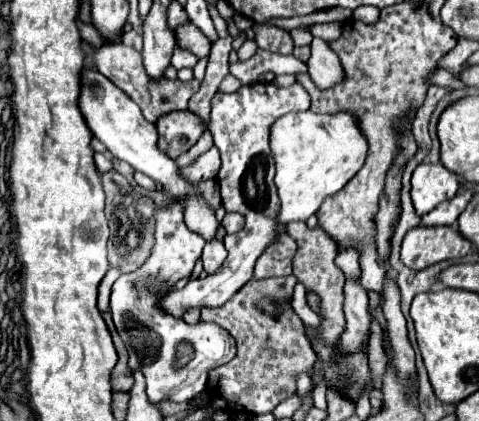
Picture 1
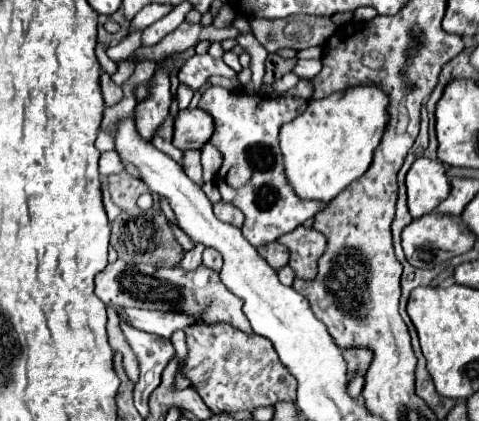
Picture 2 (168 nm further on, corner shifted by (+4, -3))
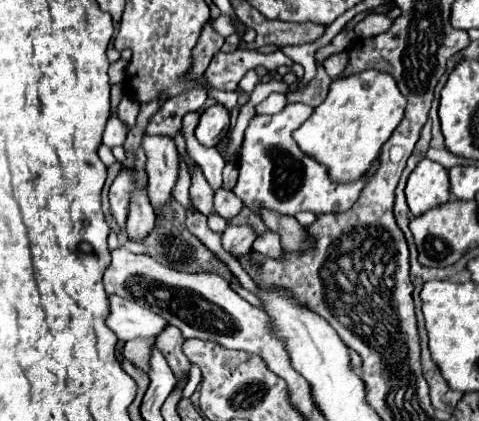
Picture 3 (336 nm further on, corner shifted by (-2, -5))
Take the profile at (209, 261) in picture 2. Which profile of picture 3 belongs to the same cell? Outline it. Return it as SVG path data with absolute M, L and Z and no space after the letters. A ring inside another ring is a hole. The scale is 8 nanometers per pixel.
M230 225L222 235L222 249L228 251L234 259L238 259L240 255L244 255L252 249L254 239L256 239L256 235L252 229Z

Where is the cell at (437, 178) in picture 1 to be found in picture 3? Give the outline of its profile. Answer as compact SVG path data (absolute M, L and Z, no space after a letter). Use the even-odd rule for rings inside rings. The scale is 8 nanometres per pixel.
M422 159L408 177L406 201L416 217L442 203L448 203L450 201L448 171L436 161Z

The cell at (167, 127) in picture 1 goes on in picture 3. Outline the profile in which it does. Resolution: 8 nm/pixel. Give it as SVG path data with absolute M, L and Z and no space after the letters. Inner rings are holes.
M216 103L200 115L194 133L204 147L216 147L222 141L222 137L228 133L228 129L230 129L230 113L224 109L224 105Z

